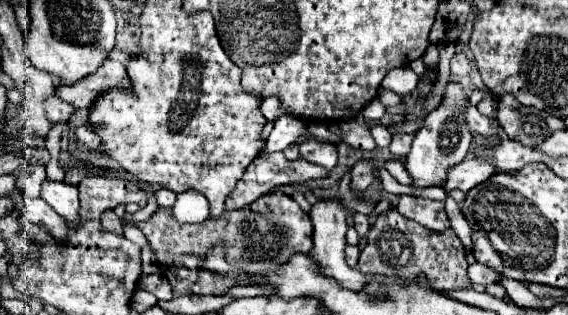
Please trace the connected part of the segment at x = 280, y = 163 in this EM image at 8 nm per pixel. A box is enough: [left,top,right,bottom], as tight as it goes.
[227,152,329,210]

